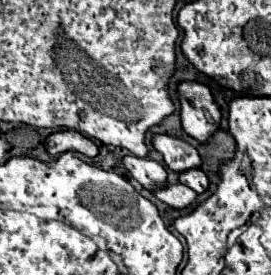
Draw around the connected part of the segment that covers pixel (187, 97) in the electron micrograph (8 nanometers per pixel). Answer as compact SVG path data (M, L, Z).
M184 80L178 84L178 102L184 132L206 142L220 124L220 108L216 106L210 90L204 84Z

